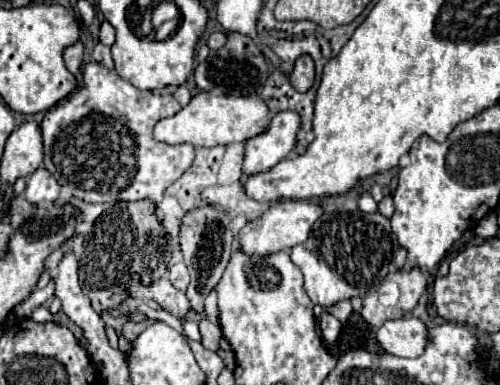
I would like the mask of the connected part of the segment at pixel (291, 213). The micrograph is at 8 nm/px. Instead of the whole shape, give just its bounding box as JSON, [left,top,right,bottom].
[237,199,323,255]

